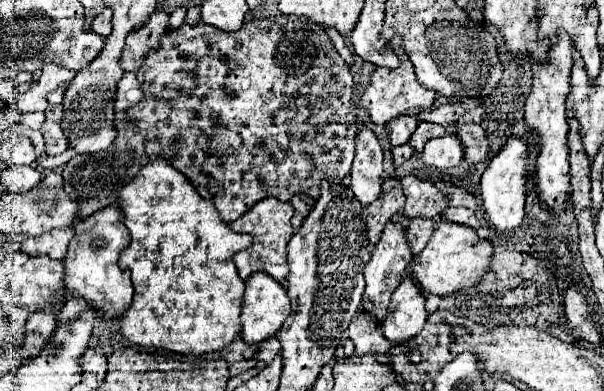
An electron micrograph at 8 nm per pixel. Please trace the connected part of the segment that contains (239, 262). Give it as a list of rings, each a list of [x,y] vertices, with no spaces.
[[[264,198],[260,204],[252,206],[244,216],[240,216],[236,222],[230,224],[232,230],[250,234],[254,238],[254,244],[248,250],[242,250],[236,254],[234,262],[238,266],[238,274],[242,280],[248,280],[256,272],[270,274],[276,282],[284,282],[288,276],[288,262],[286,262],[286,246],[290,238],[294,236],[294,228],[290,224],[290,218],[294,214],[294,208],[288,202],[280,202],[276,198]]]

